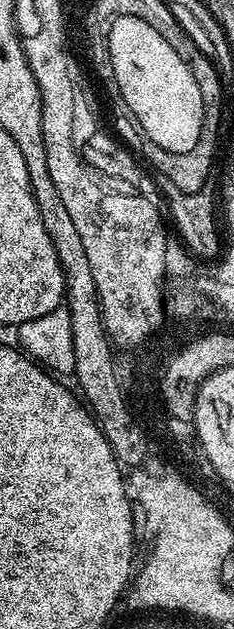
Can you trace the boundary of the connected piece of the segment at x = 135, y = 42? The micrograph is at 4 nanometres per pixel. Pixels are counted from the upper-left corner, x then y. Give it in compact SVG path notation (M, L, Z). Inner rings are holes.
M121 17L114 26L111 28L109 36L109 62L110 66L113 68L113 74L111 77L112 83L117 83L116 90L119 96L127 102L127 106L130 107L132 112L132 119L137 119L137 124L139 127L145 131L144 139L146 141L155 142L159 146L163 146L163 150L171 150L172 152L186 152L191 150L191 146L195 146L200 140L201 127L203 126L204 120L204 106L203 106L203 94L199 94L199 82L195 82L195 74L187 66L187 63L183 62L179 58L179 55L175 54L175 51L171 50L171 45L154 29L154 27L149 26L146 21L141 21L137 17Z

